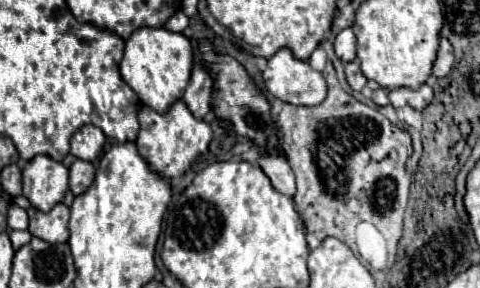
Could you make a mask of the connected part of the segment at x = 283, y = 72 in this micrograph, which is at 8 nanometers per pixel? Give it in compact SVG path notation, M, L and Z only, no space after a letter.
M280 49L274 57L268 59L268 67L262 73L262 77L270 95L292 105L318 105L326 97L326 81L322 73L314 71L306 61L294 59L286 49Z

